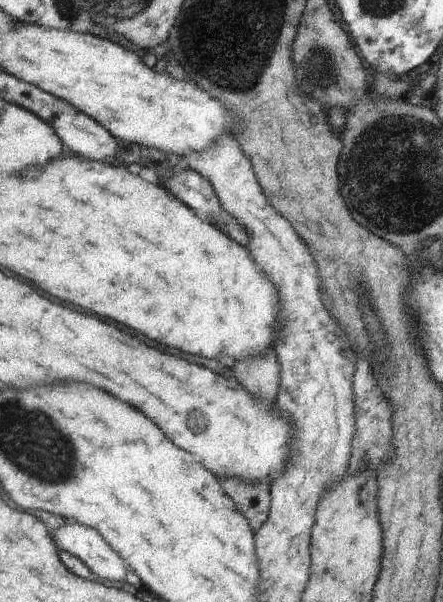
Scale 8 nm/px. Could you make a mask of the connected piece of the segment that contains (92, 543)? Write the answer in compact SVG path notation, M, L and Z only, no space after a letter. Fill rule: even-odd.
M69 522L67 526L53 532L53 536L61 548L79 556L97 576L125 582L127 562L109 546L97 528Z

